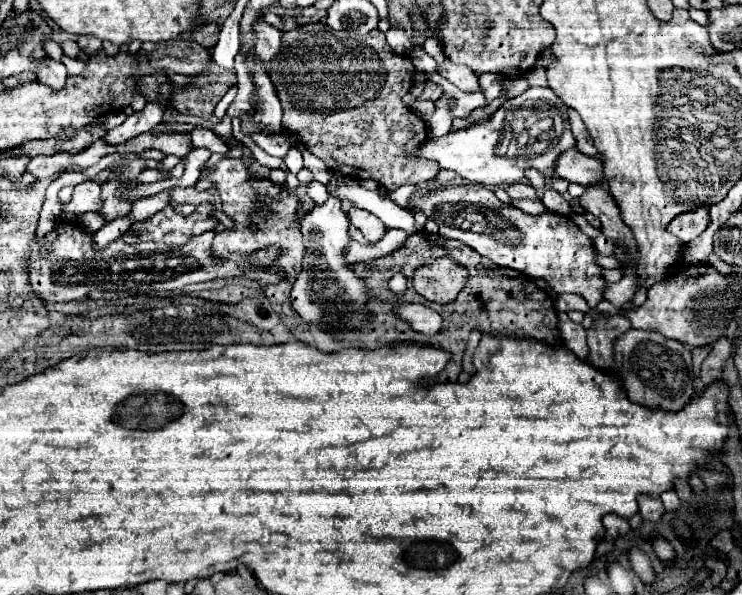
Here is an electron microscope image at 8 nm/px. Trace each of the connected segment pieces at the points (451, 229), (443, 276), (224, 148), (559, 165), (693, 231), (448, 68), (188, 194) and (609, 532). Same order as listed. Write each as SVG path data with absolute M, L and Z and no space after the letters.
M480 184L448 186L432 190L426 196L412 196L406 210L424 212L426 218L438 224L438 234L444 238L456 238L476 250L480 256L490 258L494 264L524 272L532 278L546 280L554 292L580 294L590 308L596 308L602 300L606 282L602 280L602 268L594 262L592 240L578 230L578 226L560 214L530 216L522 210L502 204L492 190Z
M430 258L414 274L414 290L430 302L450 304L468 280L468 270L452 258Z
M196 128L192 134L190 134L190 138L192 138L192 144L194 146L206 146L206 148L210 148L212 153L220 153L223 155L227 155L230 151L230 147L224 144L222 140L218 140L216 138L216 134L212 134L208 128Z
M570 148L564 152L564 156L558 156L558 160L554 164L554 174L558 174L560 178L564 178L568 182L576 182L582 186L596 184L596 180L604 182L600 160L584 156L576 148Z
M696 208L696 210L690 210L690 212L676 216L668 224L668 232L672 232L676 238L680 238L684 244L688 244L708 228L708 222L710 222L708 210Z
M444 60L434 70L440 76L444 76L446 80L450 80L452 84L456 84L460 90L466 90L466 92L480 92L482 90L476 74L472 70L468 70L468 66L460 66L460 64L452 64L450 60Z
M174 186L170 192L170 204L202 204L210 202L214 206L214 198L210 192L196 192L196 188L178 188Z
M608 514L608 516L604 516L602 522L604 522L604 528L606 528L606 536L604 536L602 542L610 542L610 540L614 540L614 538L626 534L626 532L630 532L628 520L624 520L624 518L616 516L616 514Z

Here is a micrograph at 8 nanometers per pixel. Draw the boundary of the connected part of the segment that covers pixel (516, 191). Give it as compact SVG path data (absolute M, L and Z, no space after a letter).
M510 184L506 192L510 198L536 198L536 190L530 184Z

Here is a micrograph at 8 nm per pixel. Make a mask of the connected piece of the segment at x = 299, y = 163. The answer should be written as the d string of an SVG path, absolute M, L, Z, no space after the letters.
M291 147L283 161L287 169L294 174L297 174L304 167L302 153L296 147Z

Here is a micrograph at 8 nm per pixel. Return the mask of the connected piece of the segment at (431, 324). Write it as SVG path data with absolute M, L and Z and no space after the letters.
M400 304L392 308L392 312L400 320L408 322L414 332L422 332L428 336L436 334L442 326L442 316L424 304Z

